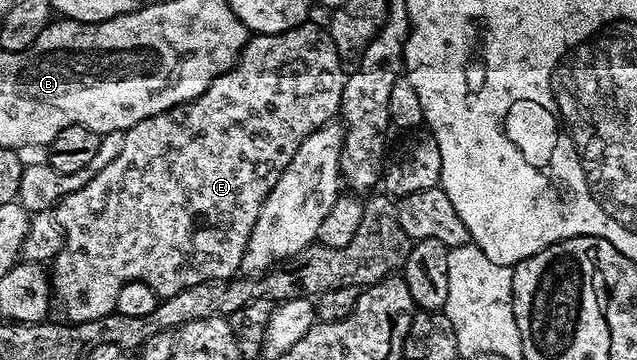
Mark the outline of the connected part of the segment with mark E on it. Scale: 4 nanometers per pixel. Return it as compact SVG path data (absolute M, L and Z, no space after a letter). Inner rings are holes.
M304 23L297 27L293 27L289 31L281 31L280 33L261 33L252 36L248 40L247 45L241 51L239 60L235 62L229 71L225 71L217 79L213 79L213 83L209 83L209 87L197 99L193 99L188 105L178 105L164 113L153 115L149 119L145 119L141 123L137 123L132 129L123 133L123 146L121 152L117 154L117 159L113 159L113 163L108 163L104 169L97 171L97 175L93 179L89 179L89 183L85 183L85 187L81 187L81 191L70 193L60 199L54 215L59 221L59 227L63 229L63 246L59 254L54 257L53 264L49 269L49 280L53 290L54 300L63 308L63 313L68 322L88 321L89 319L97 319L103 317L107 313L115 312L115 295L116 290L111 289L111 277L115 283L125 281L140 281L141 283L149 283L149 287L153 287L153 291L159 298L172 297L177 295L177 291L185 291L185 287L197 287L197 283L205 283L206 281L225 281L234 278L240 272L239 264L247 250L249 243L249 235L253 235L253 223L257 223L257 211L261 211L261 203L265 203L265 199L269 195L269 191L273 191L273 183L277 183L277 179L281 179L281 171L285 171L285 167L289 167L289 159L293 159L293 155L297 155L297 147L301 147L301 143L305 143L305 139L309 139L309 135L313 135L313 131L317 131L323 125L332 124L336 120L337 114L340 112L343 104L343 82L345 80L345 62L339 57L337 47L333 43L330 32L326 28L323 29L319 25L311 25L312 23Z

